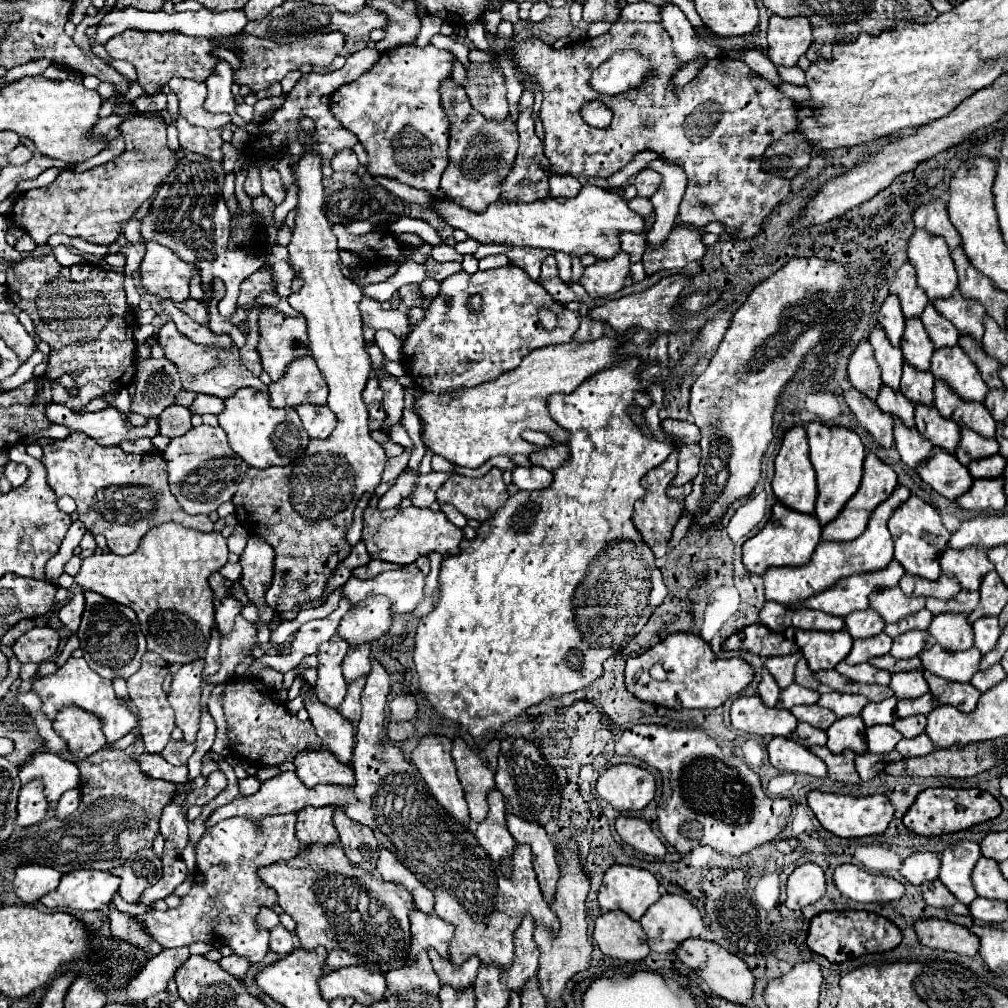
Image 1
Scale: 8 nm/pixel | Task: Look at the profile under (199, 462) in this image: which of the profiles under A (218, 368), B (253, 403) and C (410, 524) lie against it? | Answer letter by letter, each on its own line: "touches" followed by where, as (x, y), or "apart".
A: apart
B: touches (231, 447)
C: apart

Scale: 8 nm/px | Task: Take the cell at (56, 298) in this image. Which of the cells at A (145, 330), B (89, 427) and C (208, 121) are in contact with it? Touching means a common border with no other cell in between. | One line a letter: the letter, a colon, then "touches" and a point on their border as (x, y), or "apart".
A: touches (133, 335)
B: touches (65, 406)
C: apart

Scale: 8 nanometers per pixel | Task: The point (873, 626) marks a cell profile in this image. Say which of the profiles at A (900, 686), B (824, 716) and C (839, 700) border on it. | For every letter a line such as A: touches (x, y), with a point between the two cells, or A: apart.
A: apart
B: apart
C: apart

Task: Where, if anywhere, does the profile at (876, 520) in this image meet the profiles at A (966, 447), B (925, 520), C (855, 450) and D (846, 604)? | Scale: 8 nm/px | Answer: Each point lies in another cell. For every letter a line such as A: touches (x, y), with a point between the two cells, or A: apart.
A: apart
B: touches (889, 529)
C: apart
D: touches (845, 577)

